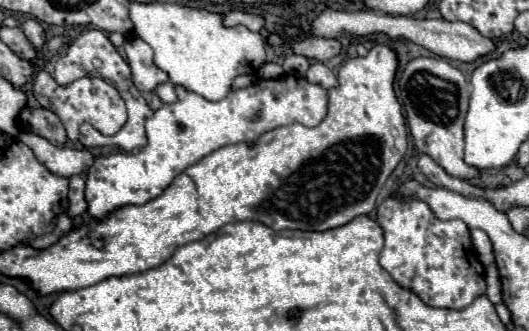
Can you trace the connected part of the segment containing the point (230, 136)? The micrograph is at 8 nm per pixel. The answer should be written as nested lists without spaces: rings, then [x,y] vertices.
[[[284,74],[276,80],[264,78],[248,88],[232,90],[218,102],[188,92],[184,86],[176,86],[176,94],[178,100],[174,104],[164,104],[146,120],[148,144],[142,150],[130,154],[118,152],[94,160],[86,174],[86,202],[92,218],[104,218],[128,204],[146,204],[154,200],[180,172],[222,146],[240,142],[252,144],[264,132],[296,122],[316,126],[328,114],[328,90],[308,82],[304,76],[292,74]]]

